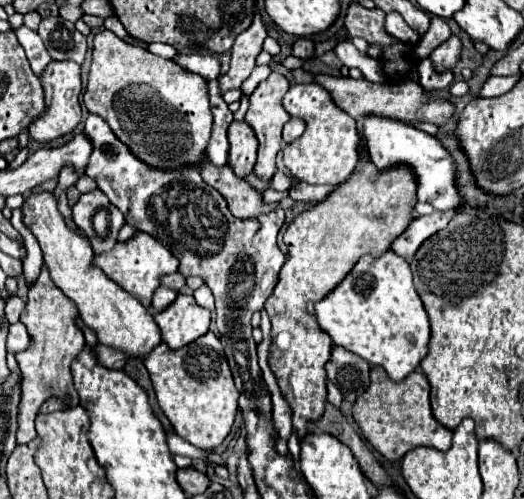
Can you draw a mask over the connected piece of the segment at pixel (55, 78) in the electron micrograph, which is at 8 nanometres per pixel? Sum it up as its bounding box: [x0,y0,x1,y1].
[28,61,82,143]

